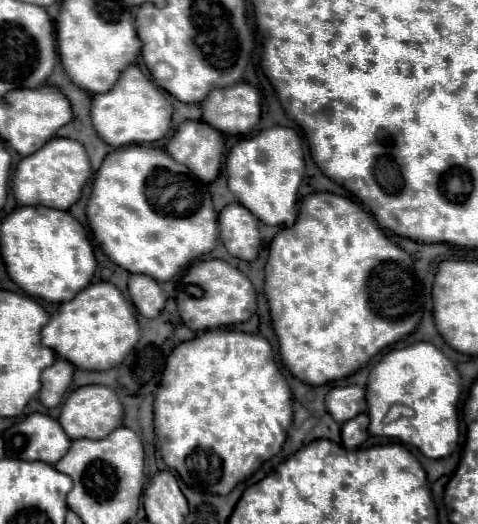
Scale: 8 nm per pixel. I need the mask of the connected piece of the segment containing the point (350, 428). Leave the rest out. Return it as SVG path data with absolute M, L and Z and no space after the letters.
M362 413L342 425L342 445L346 449L358 449L368 437L368 415Z

